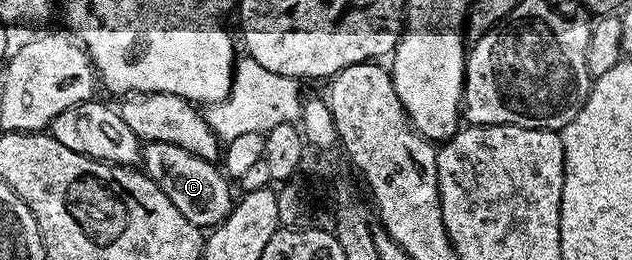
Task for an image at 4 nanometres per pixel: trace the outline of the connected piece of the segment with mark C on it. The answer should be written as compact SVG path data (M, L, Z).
M145 143L140 166L144 173L158 185L160 192L164 192L164 196L168 196L168 200L172 200L172 204L180 208L184 220L188 220L194 226L216 227L234 209L236 194L230 191L231 183L227 175L215 163L200 160L200 156L192 156L192 152L184 152L184 148L176 148L176 144Z

